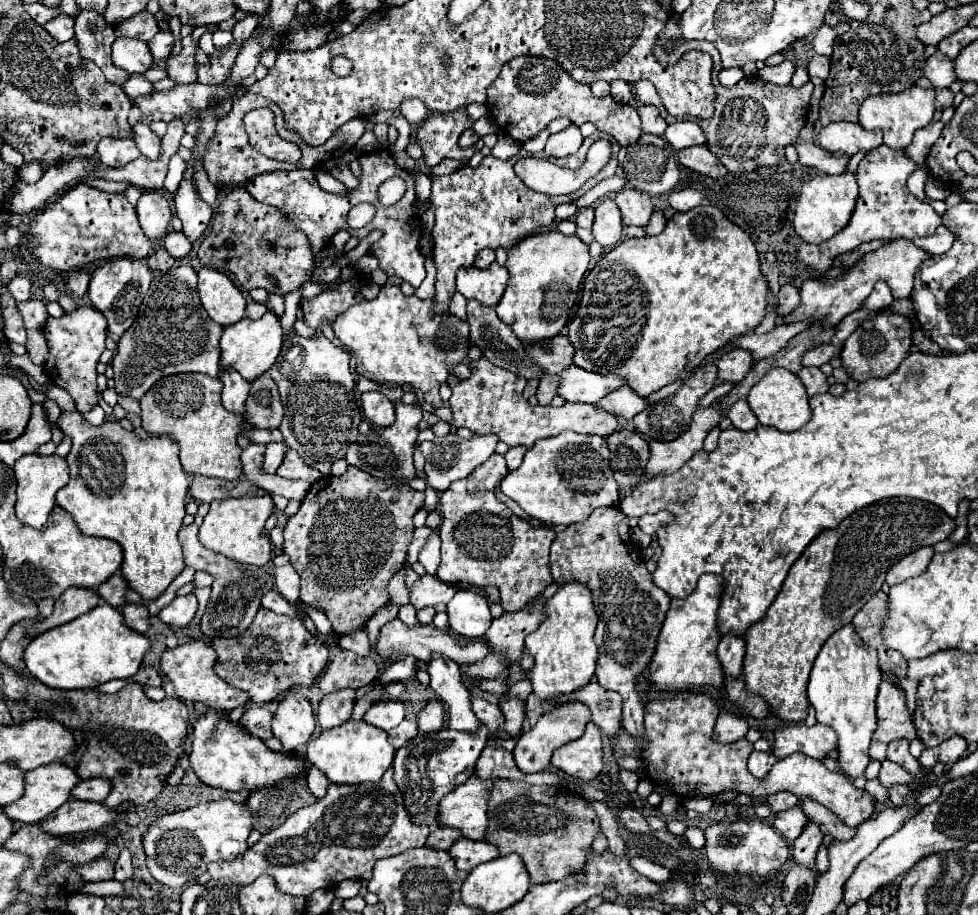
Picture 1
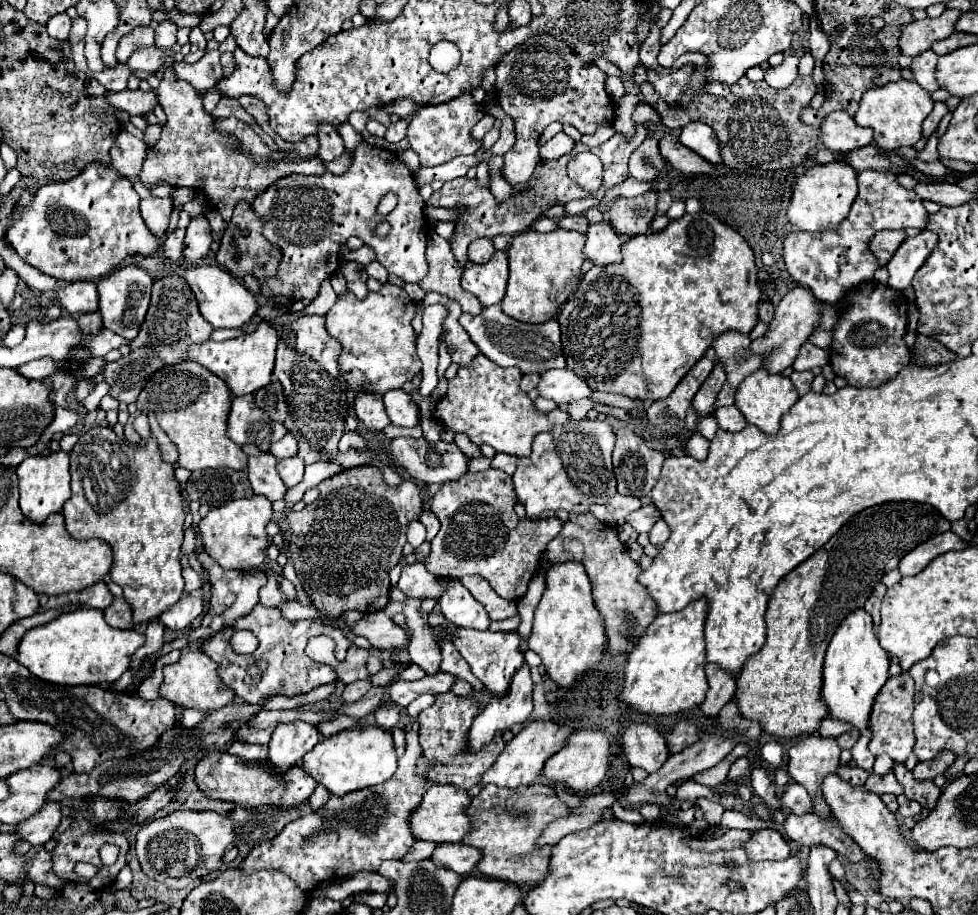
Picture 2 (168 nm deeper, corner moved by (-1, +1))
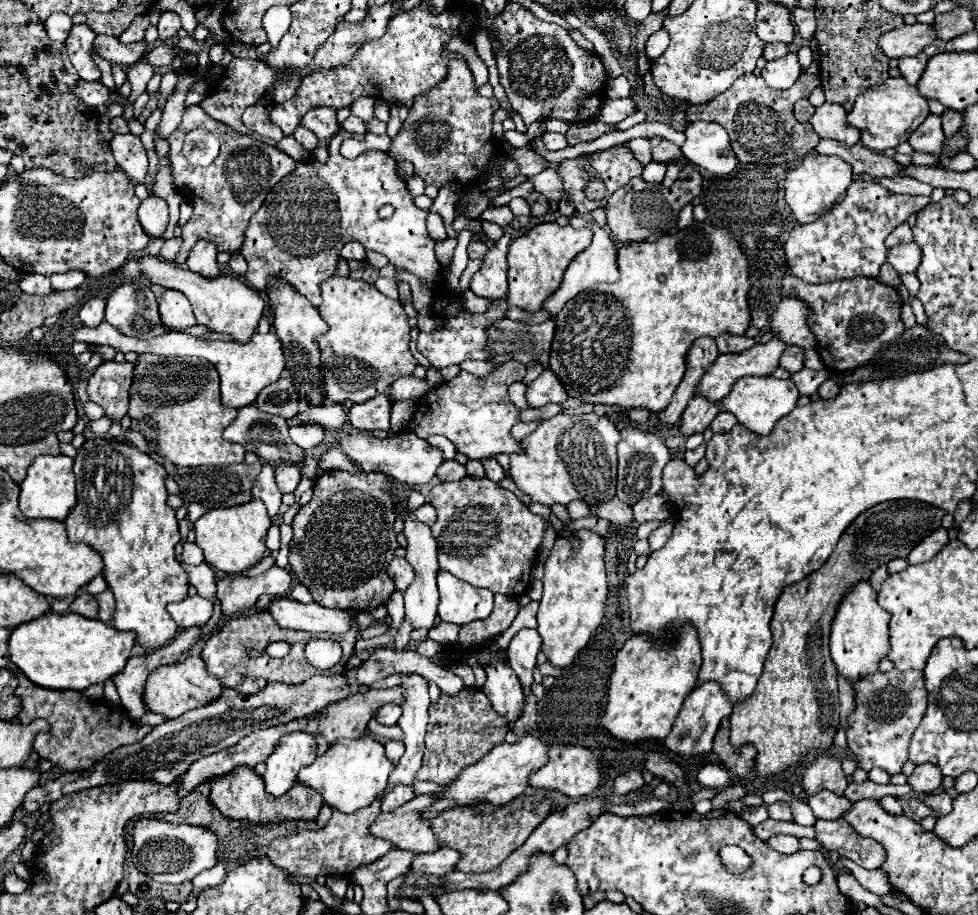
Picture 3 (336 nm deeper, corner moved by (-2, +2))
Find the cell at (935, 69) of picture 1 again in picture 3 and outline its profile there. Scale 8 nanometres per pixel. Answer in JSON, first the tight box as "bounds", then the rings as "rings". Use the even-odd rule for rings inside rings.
{"bounds":[898,52,928,84],"rings":[[[920,52],[920,54],[910,56],[910,58],[900,58],[898,60],[898,70],[908,80],[908,84],[916,84],[920,80],[924,68],[926,68],[926,62],[928,62],[928,56],[924,56]]]}

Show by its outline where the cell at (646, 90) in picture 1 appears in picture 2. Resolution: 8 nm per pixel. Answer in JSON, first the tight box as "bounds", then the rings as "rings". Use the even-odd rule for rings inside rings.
{"bounds":[641,7,819,171],"rings":[[[663,7],[657,15],[655,25],[651,27],[647,39],[641,45],[641,61],[645,68],[655,69],[660,75],[667,75],[679,69],[679,66],[691,63],[695,71],[691,77],[687,91],[683,93],[679,102],[688,102],[687,109],[683,113],[675,113],[673,109],[667,109],[667,103],[653,91],[649,83],[641,83],[641,95],[645,97],[647,103],[651,103],[663,123],[671,129],[679,129],[685,125],[685,119],[697,119],[707,123],[717,139],[719,139],[719,149],[721,149],[721,159],[727,169],[763,169],[763,171],[777,171],[777,169],[791,169],[797,167],[799,163],[805,161],[807,153],[817,145],[819,141],[819,129],[805,125],[801,121],[801,109],[809,107],[809,101],[815,97],[815,83],[811,77],[797,77],[789,87],[785,89],[771,89],[765,81],[753,83],[747,77],[739,79],[735,85],[731,85],[731,93],[727,97],[715,97],[715,95],[701,92],[704,87],[705,75],[707,75],[707,55],[700,52],[686,52],[677,61],[674,68],[663,68],[657,62],[657,56],[660,50],[661,29],[669,23],[673,11]],[[697,66],[697,70],[696,70]],[[697,103],[703,103],[703,109],[699,109]]]}

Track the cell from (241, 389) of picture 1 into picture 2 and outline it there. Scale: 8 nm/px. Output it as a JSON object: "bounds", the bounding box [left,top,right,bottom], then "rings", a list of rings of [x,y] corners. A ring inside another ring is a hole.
{"bounds":[227,395,287,451],"rings":[[[239,395],[233,397],[231,413],[229,413],[229,429],[227,435],[231,441],[243,445],[253,443],[261,451],[269,451],[269,447],[279,441],[287,433],[283,423],[275,423],[263,413],[257,405],[253,395]]]}

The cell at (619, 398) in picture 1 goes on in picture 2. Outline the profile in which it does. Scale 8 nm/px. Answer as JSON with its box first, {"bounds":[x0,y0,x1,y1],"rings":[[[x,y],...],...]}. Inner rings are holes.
{"bounds":[569,397,597,421],"rings":[[[591,397],[571,403],[571,411],[569,411],[569,413],[571,413],[571,419],[573,419],[573,421],[577,421],[577,419],[583,419],[583,417],[587,415],[587,411],[589,411],[589,409],[593,409],[595,405],[597,405],[597,401],[593,401]]]}

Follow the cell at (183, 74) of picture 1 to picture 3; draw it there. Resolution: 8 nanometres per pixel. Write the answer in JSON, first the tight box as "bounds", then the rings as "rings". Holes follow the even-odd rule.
{"bounds":[168,106,296,268],"rings":[[[190,106],[184,112],[182,122],[168,136],[168,144],[170,144],[170,162],[172,162],[174,184],[176,184],[178,192],[182,196],[186,194],[194,206],[192,218],[184,224],[182,246],[174,260],[182,268],[188,258],[188,252],[200,238],[214,242],[218,252],[230,252],[230,254],[238,252],[240,244],[244,240],[244,228],[248,226],[248,220],[252,218],[252,214],[262,206],[266,194],[280,182],[280,178],[284,178],[296,166],[296,162],[282,150],[272,148],[264,142],[258,142],[246,134],[238,134],[236,130],[230,130],[228,126],[220,124],[218,120],[212,120],[200,106]],[[194,128],[206,128],[206,130],[218,134],[218,138],[220,138],[220,154],[206,168],[188,164],[182,154],[184,136]]]}

